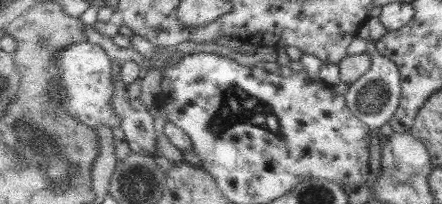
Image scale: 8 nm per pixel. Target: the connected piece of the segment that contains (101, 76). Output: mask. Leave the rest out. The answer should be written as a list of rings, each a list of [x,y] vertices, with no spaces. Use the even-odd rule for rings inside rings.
[[[90,41],[74,43],[56,53],[56,63],[59,70],[61,70],[60,91],[64,95],[62,109],[66,109],[75,119],[79,119],[81,123],[88,125],[92,129],[97,129],[99,125],[106,125],[112,129],[121,128],[122,125],[122,117],[112,104],[114,98],[114,82],[112,81],[114,65],[112,60],[105,48],[101,47],[101,44],[91,43]]]

